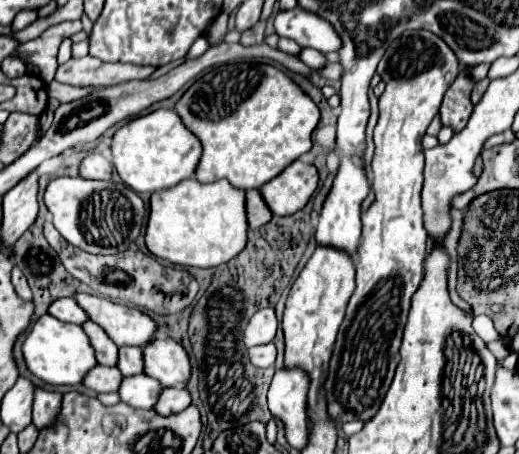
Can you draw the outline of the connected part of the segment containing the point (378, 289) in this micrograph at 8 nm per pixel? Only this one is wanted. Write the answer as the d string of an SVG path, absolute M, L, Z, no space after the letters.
M416 29L404 31L396 41L392 41L378 63L378 75L386 81L386 91L380 97L380 119L374 129L374 193L376 201L370 205L366 213L362 213L362 239L356 251L356 291L348 301L346 317L340 325L340 333L334 345L334 353L328 367L328 377L324 381L328 415L338 423L346 421L370 421L374 413L378 413L386 391L394 377L394 365L398 365L402 331L406 325L410 297L420 285L422 279L422 261L426 253L426 231L422 225L422 201L420 191L424 183L424 149L422 137L430 125L430 121L438 115L442 97L446 89L454 83L458 75L460 63L452 49L434 33Z

